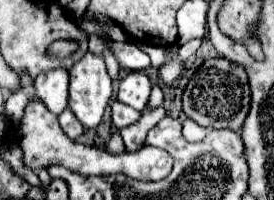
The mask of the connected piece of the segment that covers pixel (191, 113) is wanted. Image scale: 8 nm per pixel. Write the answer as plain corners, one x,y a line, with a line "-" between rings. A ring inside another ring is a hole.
223,57
207,59
189,79
183,93
183,111
189,119
207,129
239,131
251,107
251,87
245,69

